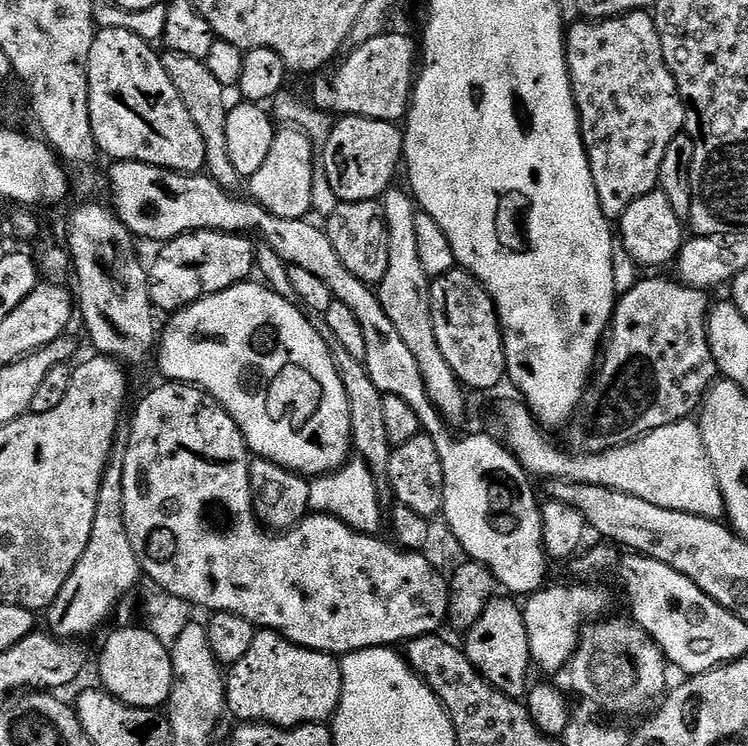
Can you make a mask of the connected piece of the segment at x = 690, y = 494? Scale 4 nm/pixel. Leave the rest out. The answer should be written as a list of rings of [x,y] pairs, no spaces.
[[[515,398],[516,400],[504,400],[496,408],[496,416],[500,419],[500,428],[504,431],[502,435],[503,443],[506,445],[509,452],[516,457],[516,461],[521,464],[525,472],[529,477],[537,478],[541,476],[541,481],[547,482],[550,480],[561,480],[562,482],[574,482],[575,484],[589,484],[590,486],[604,486],[610,490],[618,490],[622,494],[634,494],[634,498],[643,498],[646,502],[654,502],[654,506],[662,506],[666,510],[682,510],[686,514],[698,514],[699,516],[705,516],[711,520],[724,516],[724,499],[722,498],[722,490],[718,486],[718,478],[714,474],[712,469],[712,463],[710,458],[706,454],[706,446],[704,445],[704,439],[700,436],[700,425],[695,419],[689,418],[687,420],[679,420],[674,422],[670,426],[662,426],[658,430],[653,432],[647,432],[645,436],[639,436],[636,440],[631,440],[629,444],[623,444],[617,448],[611,448],[605,452],[586,452],[583,454],[573,454],[571,451],[565,450],[562,452],[560,449],[555,448],[552,445],[551,440],[546,436],[545,429],[541,427],[532,411],[529,410],[528,405],[524,403],[523,399]]]

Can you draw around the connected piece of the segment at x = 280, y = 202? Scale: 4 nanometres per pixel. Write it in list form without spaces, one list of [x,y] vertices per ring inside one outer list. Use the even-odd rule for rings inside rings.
[[[284,126],[279,129],[270,145],[270,155],[258,174],[247,181],[251,199],[261,204],[268,212],[278,218],[305,219],[312,212],[312,182],[317,165],[312,161],[314,145],[312,140],[298,128]]]

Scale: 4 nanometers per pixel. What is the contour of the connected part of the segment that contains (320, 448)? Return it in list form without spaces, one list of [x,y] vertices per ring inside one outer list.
[[[252,283],[236,284],[232,288],[222,290],[213,296],[204,296],[198,302],[190,305],[190,307],[175,313],[169,319],[172,321],[165,328],[163,325],[162,335],[158,340],[160,372],[164,375],[163,379],[165,381],[191,384],[209,392],[226,409],[230,414],[230,418],[234,418],[238,430],[242,430],[244,440],[248,444],[248,451],[253,457],[274,462],[278,466],[290,469],[291,472],[300,473],[305,478],[326,476],[328,473],[335,472],[336,469],[347,464],[350,459],[350,453],[353,451],[352,431],[350,430],[350,402],[346,398],[346,390],[342,386],[342,378],[338,378],[338,370],[336,369],[334,358],[330,354],[328,344],[318,334],[315,323],[311,319],[308,321],[307,318],[309,319],[309,317],[293,301],[274,294],[263,283]]]

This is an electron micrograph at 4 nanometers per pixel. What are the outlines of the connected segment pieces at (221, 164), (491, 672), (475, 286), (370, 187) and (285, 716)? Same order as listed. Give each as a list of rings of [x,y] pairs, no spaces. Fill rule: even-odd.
[[[167,51],[162,57],[163,68],[170,76],[171,84],[178,90],[179,98],[186,110],[190,111],[190,118],[202,135],[203,145],[206,146],[205,171],[212,180],[218,182],[223,189],[234,192],[242,184],[242,177],[234,170],[230,163],[230,156],[226,147],[226,118],[228,117],[229,105],[226,102],[227,91],[218,82],[214,74],[210,73],[203,60],[188,58],[177,52]]]
[[[506,596],[493,597],[478,622],[467,631],[464,649],[478,674],[482,674],[482,678],[490,682],[490,686],[494,686],[511,700],[520,700],[529,693],[528,671],[533,671],[534,665],[531,661],[524,612],[514,603],[513,599]]]
[[[457,266],[431,281],[430,306],[438,350],[442,350],[442,358],[450,362],[450,370],[454,370],[465,389],[488,392],[505,383],[508,363],[504,353],[504,332],[487,290]]]
[[[345,116],[337,119],[332,126],[332,132],[322,145],[324,161],[322,167],[330,182],[330,190],[339,200],[374,200],[383,197],[384,193],[393,187],[392,179],[396,176],[396,167],[401,167],[404,155],[404,133],[391,120],[371,120],[361,116]]]
[[[267,630],[257,631],[254,642],[250,642],[250,650],[246,650],[243,658],[238,658],[236,664],[231,665],[226,672],[226,691],[228,693],[227,711],[237,716],[237,721],[251,722],[254,724],[273,724],[276,728],[298,728],[301,724],[319,724],[331,721],[336,715],[336,707],[340,705],[340,695],[342,694],[342,674],[340,673],[340,660],[327,652],[315,652],[309,648],[298,646],[290,642],[285,636],[280,636],[277,632]]]

